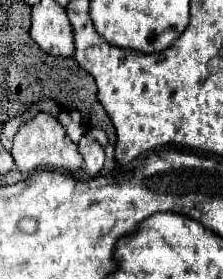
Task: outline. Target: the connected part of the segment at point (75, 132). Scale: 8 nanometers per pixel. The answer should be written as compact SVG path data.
M62 110L60 116L58 116L60 124L64 126L64 130L68 132L68 136L78 142L84 134L84 126L82 126L82 120L80 120L80 114L78 112L68 112L68 110Z

